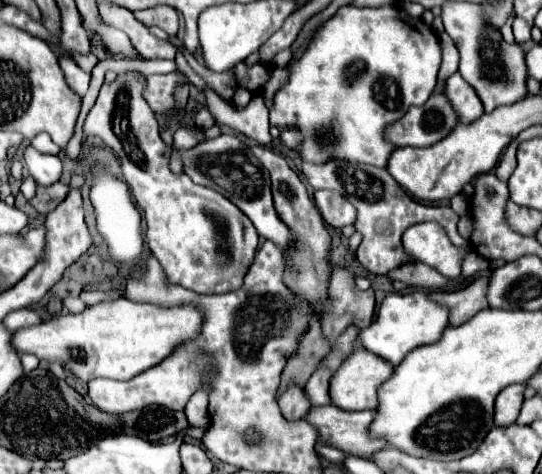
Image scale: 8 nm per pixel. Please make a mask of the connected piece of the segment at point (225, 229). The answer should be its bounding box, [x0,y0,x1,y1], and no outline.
[81,72,259,294]

